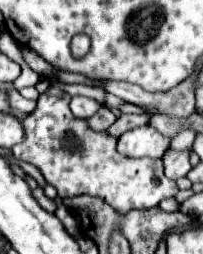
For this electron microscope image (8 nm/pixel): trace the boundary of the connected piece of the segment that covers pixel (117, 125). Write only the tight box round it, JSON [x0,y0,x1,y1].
[108,114,148,136]

